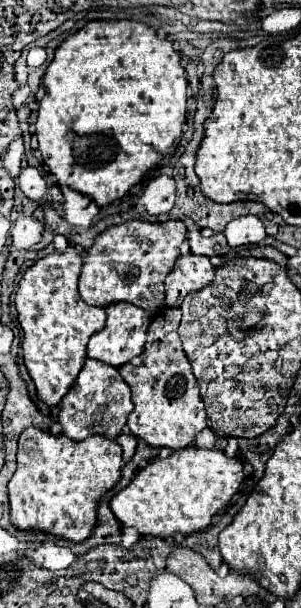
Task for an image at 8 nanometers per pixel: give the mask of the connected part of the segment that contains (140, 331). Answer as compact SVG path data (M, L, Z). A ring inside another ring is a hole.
M115 303L115 305L109 305L105 311L107 311L107 325L103 331L99 331L91 337L91 341L87 345L87 357L119 369L129 359L137 357L143 351L143 345L147 339L147 329L149 329L149 323L153 321L153 317L149 311L145 311L137 305L131 305L131 303Z

